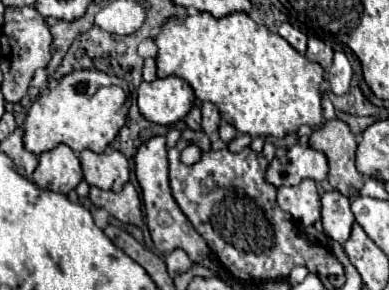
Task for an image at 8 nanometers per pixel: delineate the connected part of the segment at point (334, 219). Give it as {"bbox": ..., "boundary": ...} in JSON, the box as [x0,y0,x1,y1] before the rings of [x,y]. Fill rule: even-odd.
{"bbox":[321,189,355,243],"boundary":[[[333,189],[321,197],[321,203],[323,203],[321,219],[323,219],[325,233],[335,241],[345,243],[349,239],[351,225],[355,223],[351,207],[349,207],[351,205],[349,197],[345,197],[337,189]]]}

